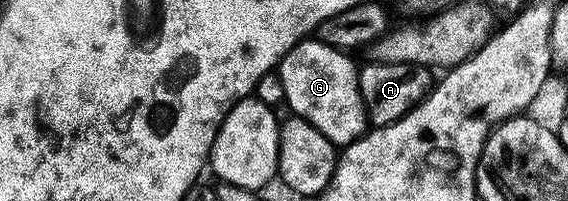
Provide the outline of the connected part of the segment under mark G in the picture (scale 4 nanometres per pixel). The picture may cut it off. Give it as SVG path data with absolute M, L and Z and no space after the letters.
M306 40L297 43L292 50L288 50L279 63L279 73L285 93L284 105L290 106L293 109L290 111L296 117L305 118L312 126L319 128L319 132L323 132L323 136L327 136L327 140L331 140L338 148L351 145L367 132L367 115L357 79L359 66L348 56L350 55L344 49L337 49L318 40Z

